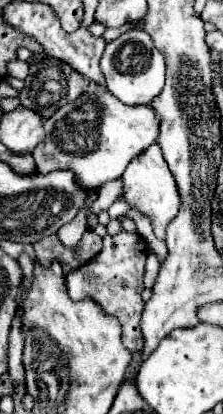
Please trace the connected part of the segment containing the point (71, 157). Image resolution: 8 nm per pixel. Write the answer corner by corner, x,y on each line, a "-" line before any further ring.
91,84
83,98
77,98
69,106
57,110
49,120
45,120
45,140
33,150
33,158
39,174
49,174
53,170
69,170
75,174
79,188
91,192
123,174
127,164
145,148
149,148
159,136
159,118
151,106
127,106
119,102
107,88

